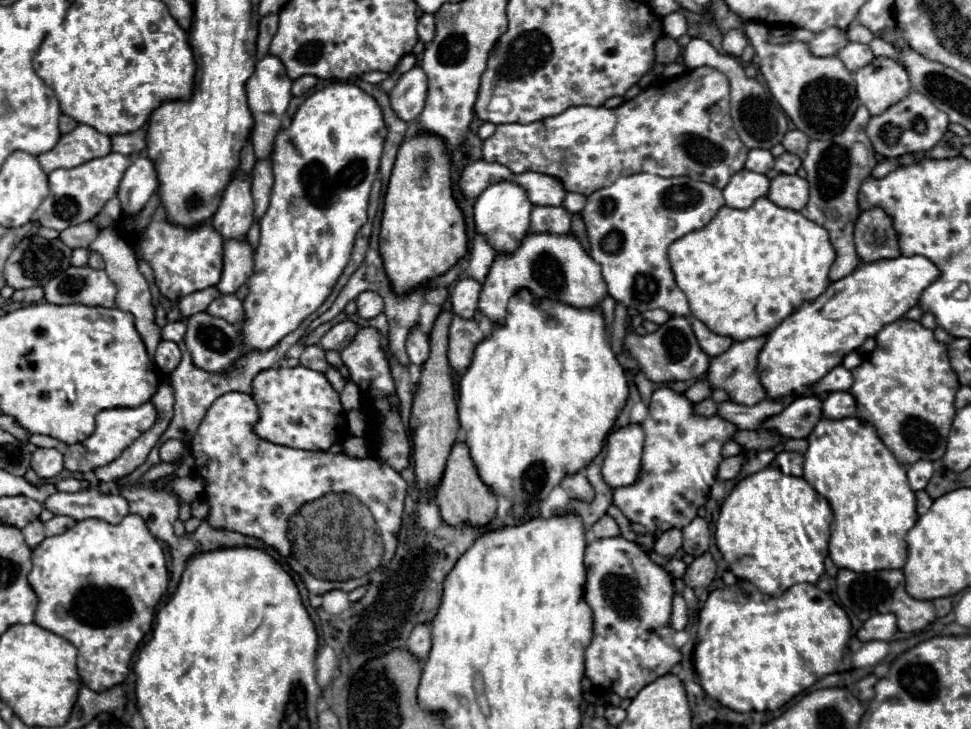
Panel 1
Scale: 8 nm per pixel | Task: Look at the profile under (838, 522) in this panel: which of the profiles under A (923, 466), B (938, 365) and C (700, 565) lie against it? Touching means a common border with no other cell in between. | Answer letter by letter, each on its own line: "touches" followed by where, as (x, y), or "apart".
A: touches (908, 480)
B: touches (881, 440)
C: apart

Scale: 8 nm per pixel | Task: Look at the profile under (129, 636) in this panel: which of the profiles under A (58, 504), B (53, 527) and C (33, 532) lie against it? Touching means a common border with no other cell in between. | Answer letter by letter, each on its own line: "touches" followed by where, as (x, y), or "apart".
A: touches (104, 520)
B: touches (62, 532)
C: touches (39, 543)

